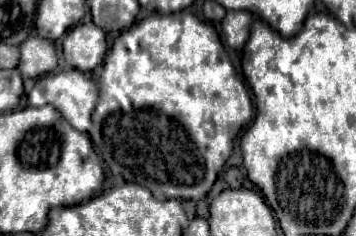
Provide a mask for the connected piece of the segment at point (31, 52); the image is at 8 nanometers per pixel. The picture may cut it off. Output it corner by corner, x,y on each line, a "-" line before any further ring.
29,36
19,48
21,58
17,68
23,78
37,78
57,68
57,54
53,42
39,36

